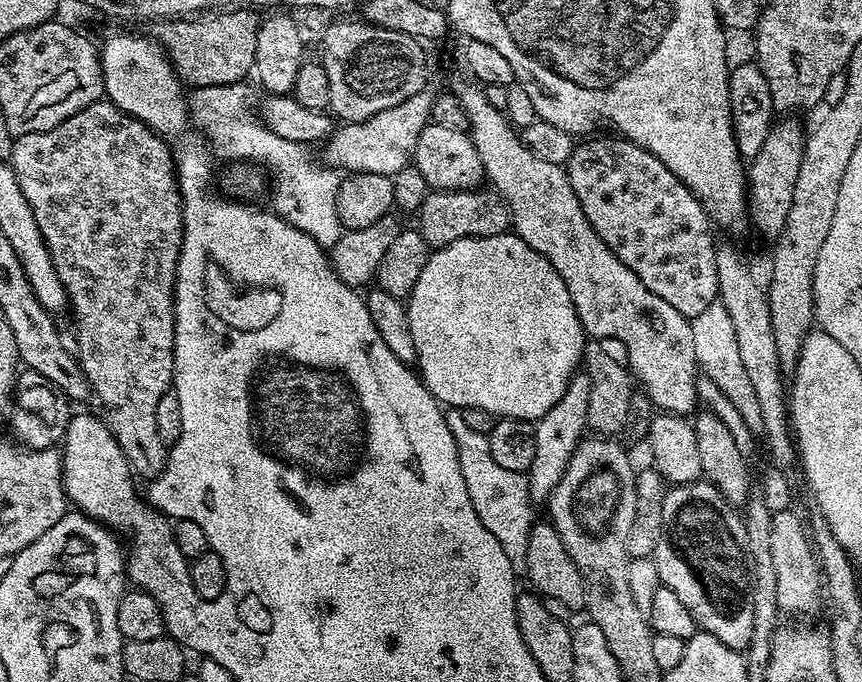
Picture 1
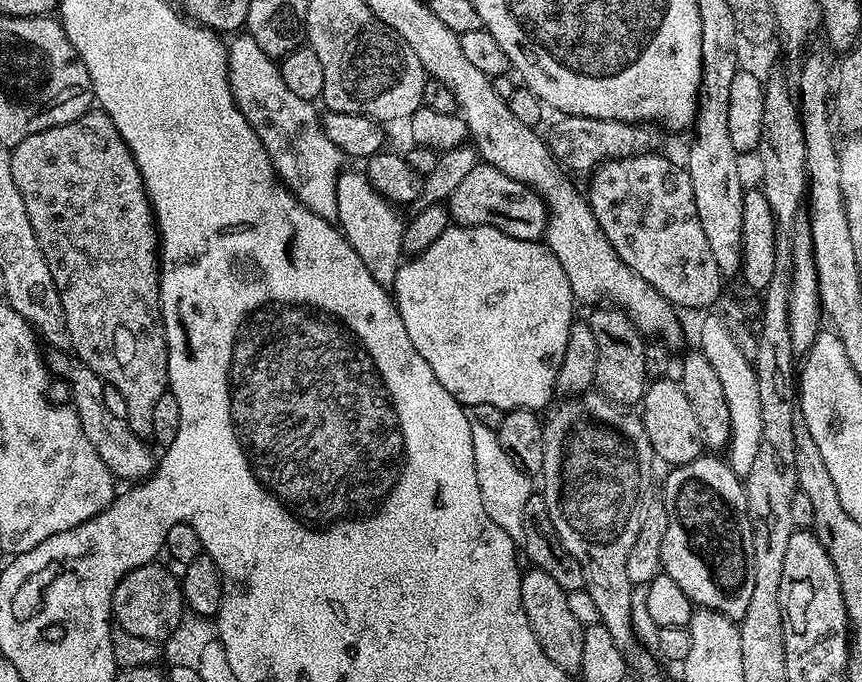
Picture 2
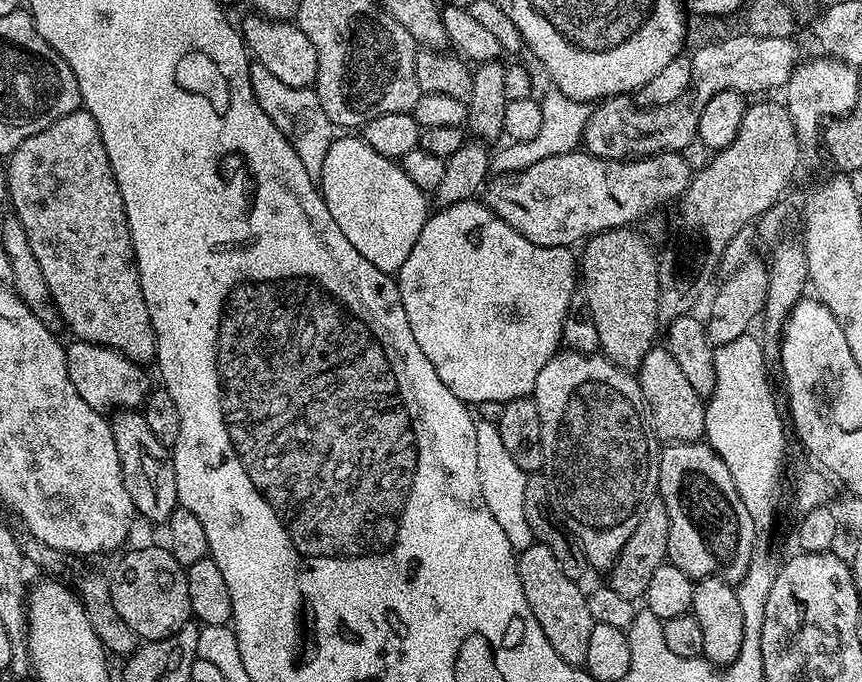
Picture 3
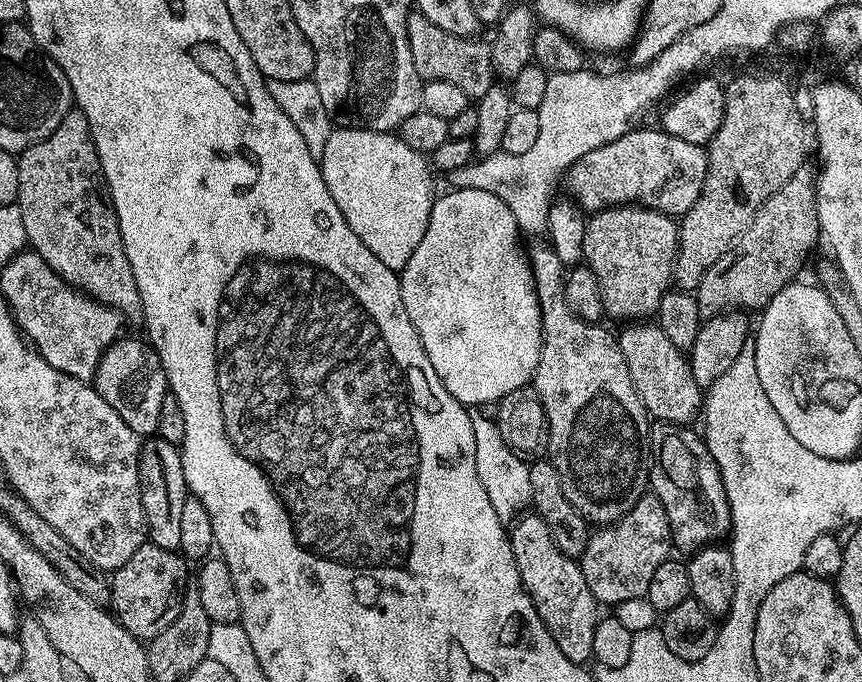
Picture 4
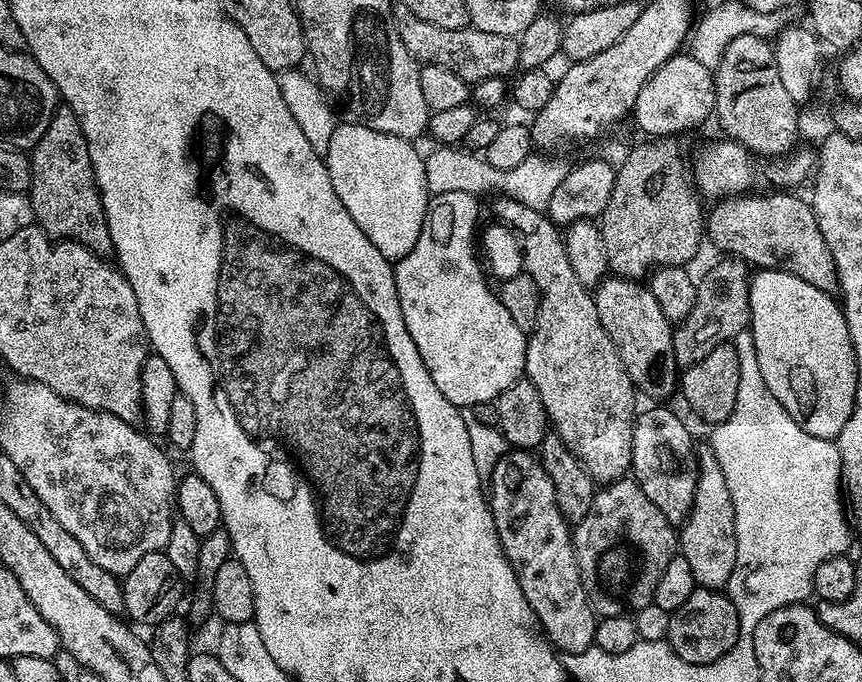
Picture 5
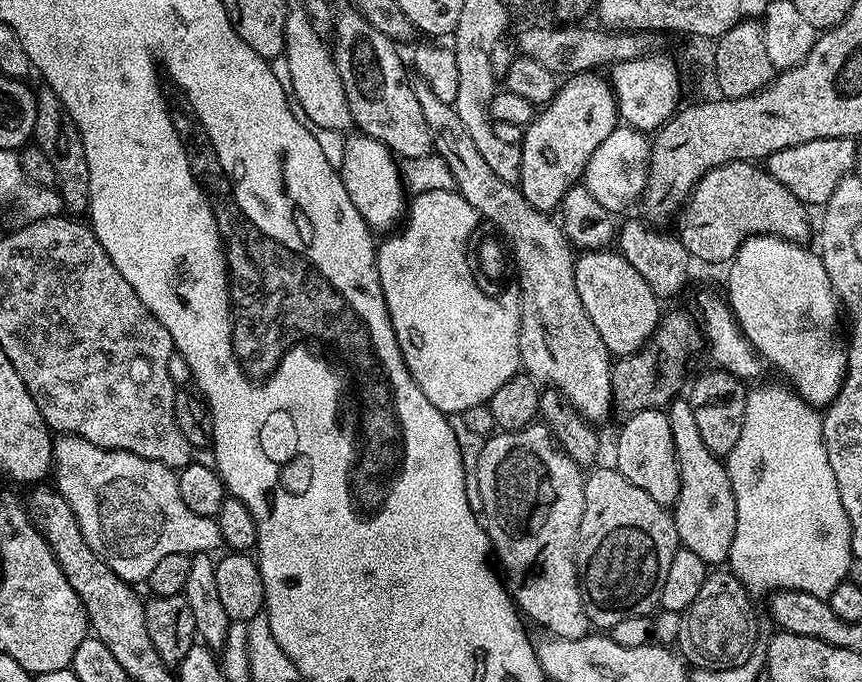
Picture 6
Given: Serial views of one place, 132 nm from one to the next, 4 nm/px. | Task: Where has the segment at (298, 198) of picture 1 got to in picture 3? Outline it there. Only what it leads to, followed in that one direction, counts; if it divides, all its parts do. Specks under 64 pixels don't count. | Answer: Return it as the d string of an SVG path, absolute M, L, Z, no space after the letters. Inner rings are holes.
M252 64L250 70L250 86L254 90L254 98L266 114L270 114L270 122L282 130L282 134L294 146L298 158L302 158L302 166L313 178L319 177L322 170L322 158L326 158L326 150L330 150L334 139L334 126L328 120L326 110L322 110L319 98L312 88L295 88L286 86L286 82L274 78L266 66Z

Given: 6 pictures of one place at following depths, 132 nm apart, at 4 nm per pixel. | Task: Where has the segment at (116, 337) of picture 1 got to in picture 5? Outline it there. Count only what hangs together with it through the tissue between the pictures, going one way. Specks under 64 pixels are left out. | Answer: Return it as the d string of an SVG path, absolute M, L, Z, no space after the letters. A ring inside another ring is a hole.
M67 106L57 107L56 113L50 118L50 126L46 126L46 134L38 138L38 142L30 149L32 162L32 185L26 193L28 201L32 203L32 214L35 223L49 237L58 240L73 240L86 246L92 252L108 254L112 252L112 239L106 222L106 214L102 206L100 191L96 185L96 175L90 162L90 150L86 146L86 138L82 134L82 126Z

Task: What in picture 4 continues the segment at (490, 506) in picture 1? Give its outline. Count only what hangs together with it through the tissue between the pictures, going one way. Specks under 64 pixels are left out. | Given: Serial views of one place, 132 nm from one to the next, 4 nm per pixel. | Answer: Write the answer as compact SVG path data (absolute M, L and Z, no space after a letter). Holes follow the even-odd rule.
M474 410L469 411L468 417L474 426L474 466L478 466L478 482L482 482L482 490L486 490L490 506L494 506L494 514L498 514L504 525L511 525L532 498L529 461L514 454L510 446L506 446L496 421L483 419Z

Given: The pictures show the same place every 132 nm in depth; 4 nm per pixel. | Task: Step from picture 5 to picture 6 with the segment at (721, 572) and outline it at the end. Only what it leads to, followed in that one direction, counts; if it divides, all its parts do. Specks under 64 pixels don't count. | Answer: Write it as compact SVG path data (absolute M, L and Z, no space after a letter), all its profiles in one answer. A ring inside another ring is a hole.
M677 398L668 405L670 434L674 437L674 454L680 471L680 489L674 507L672 521L676 523L678 538L686 550L694 550L698 558L709 566L720 566L730 554L734 542L734 530L738 526L738 510L734 498L734 486L730 482L725 461L706 450L702 433L694 419L694 410L687 399Z

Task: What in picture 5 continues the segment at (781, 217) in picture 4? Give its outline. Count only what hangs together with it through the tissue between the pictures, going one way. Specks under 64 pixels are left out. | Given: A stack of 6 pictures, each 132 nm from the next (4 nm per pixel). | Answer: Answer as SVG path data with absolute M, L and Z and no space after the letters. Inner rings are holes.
M723 258L704 277L696 280L696 297L690 314L686 314L684 320L679 321L673 327L672 341L674 342L674 358L681 369L686 369L694 362L700 362L714 346L735 341L738 333L745 331L750 324L750 313L748 310L748 282L750 279L750 268L743 259Z

